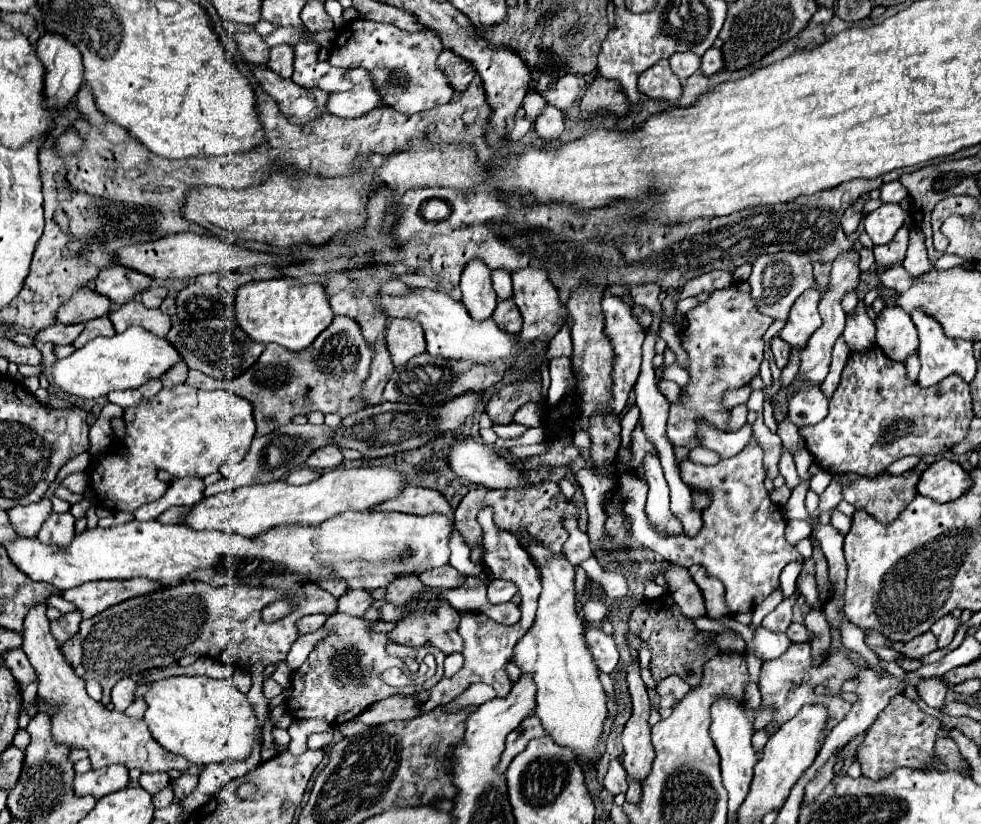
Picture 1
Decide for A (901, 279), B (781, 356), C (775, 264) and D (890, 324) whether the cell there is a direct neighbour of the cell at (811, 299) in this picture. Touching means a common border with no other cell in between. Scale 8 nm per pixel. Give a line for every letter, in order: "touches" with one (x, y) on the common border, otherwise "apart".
A: apart
B: touches (785, 341)
C: touches (796, 299)
D: apart

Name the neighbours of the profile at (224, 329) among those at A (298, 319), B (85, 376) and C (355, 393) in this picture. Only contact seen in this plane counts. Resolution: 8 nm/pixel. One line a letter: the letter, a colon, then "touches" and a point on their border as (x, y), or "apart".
A: touches (247, 333)
B: touches (175, 348)
C: touches (251, 365)

